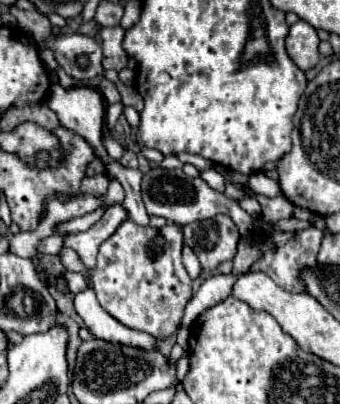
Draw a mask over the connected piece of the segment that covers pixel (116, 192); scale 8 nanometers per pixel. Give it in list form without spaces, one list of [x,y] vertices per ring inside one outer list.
[[[111,181],[109,183],[109,189],[107,189],[107,193],[101,197],[107,205],[115,205],[115,203],[121,203],[123,201],[123,187],[121,187],[121,183],[119,181]]]

